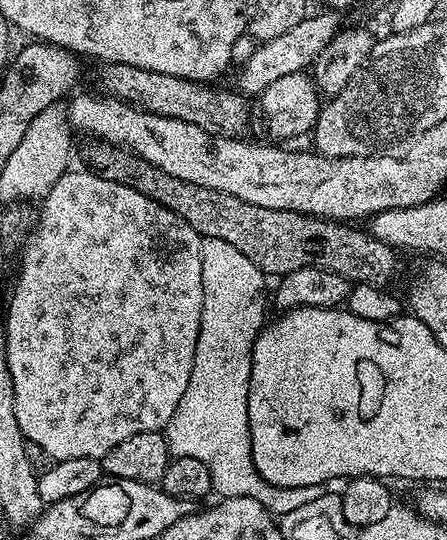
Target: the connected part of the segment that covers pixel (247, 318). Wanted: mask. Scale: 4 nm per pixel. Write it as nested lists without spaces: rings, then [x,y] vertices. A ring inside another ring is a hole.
[[[202,238],[201,260],[203,261],[203,313],[201,314],[201,324],[199,325],[199,337],[195,345],[191,381],[187,381],[187,389],[184,391],[183,397],[179,397],[179,405],[175,405],[175,413],[171,413],[171,421],[163,428],[163,434],[169,446],[170,456],[195,457],[195,461],[203,461],[203,465],[207,465],[207,473],[211,473],[213,491],[216,492],[216,494],[219,493],[218,496],[220,496],[221,499],[251,497],[251,501],[259,501],[259,505],[263,505],[275,517],[280,517],[290,513],[292,510],[298,509],[301,505],[305,505],[309,501],[313,501],[315,498],[323,497],[327,491],[320,483],[307,485],[306,487],[276,487],[275,484],[267,482],[259,473],[259,469],[255,469],[255,465],[253,464],[251,429],[249,428],[247,405],[249,404],[249,382],[251,381],[253,343],[257,340],[257,334],[261,332],[261,328],[264,327],[267,322],[267,314],[265,315],[265,282],[267,282],[267,276],[265,272],[258,269],[255,265],[255,261],[251,261],[251,257],[239,253],[239,249],[235,249],[235,245],[227,245],[227,241],[223,241],[222,239]]]

